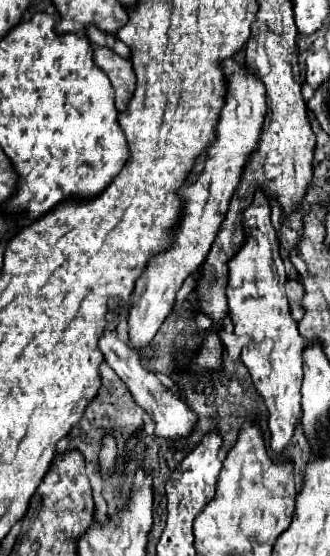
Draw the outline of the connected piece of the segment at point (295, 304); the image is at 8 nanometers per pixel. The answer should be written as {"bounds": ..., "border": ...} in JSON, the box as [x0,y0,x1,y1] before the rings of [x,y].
{"bounds":[286,279,304,321],"border":[[[290,279],[286,281],[286,295],[290,301],[290,313],[294,317],[294,321],[300,321],[304,317],[304,309],[302,309],[302,297],[304,297],[304,287],[300,281]]]}

